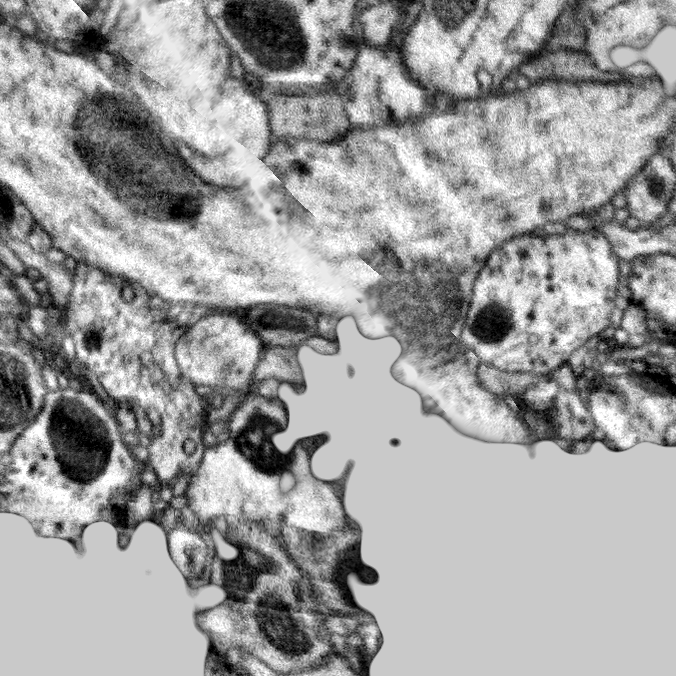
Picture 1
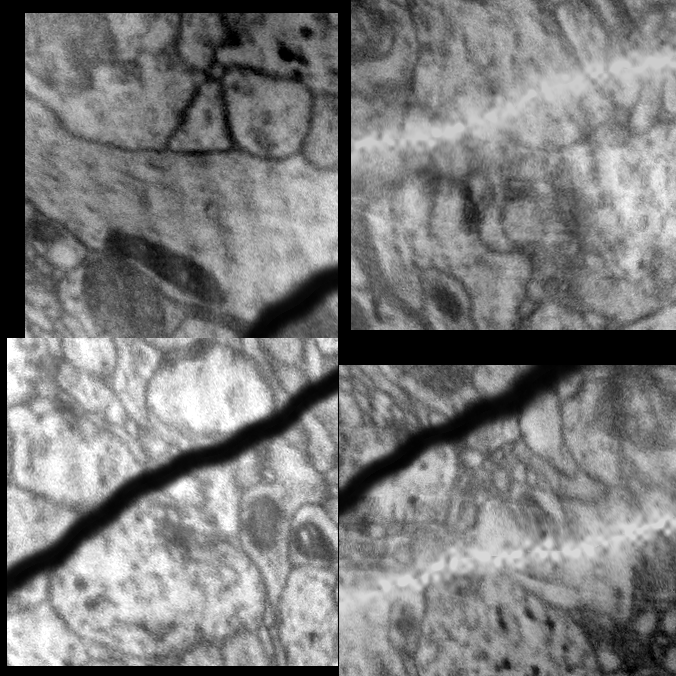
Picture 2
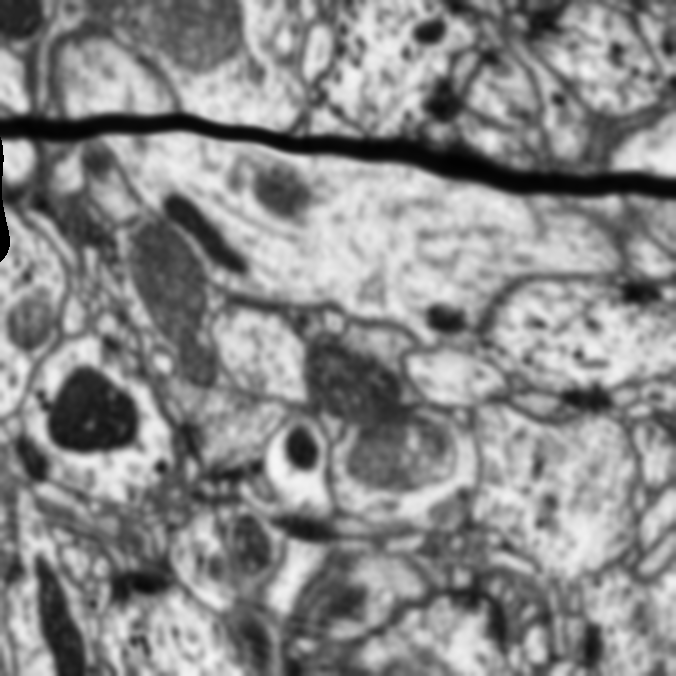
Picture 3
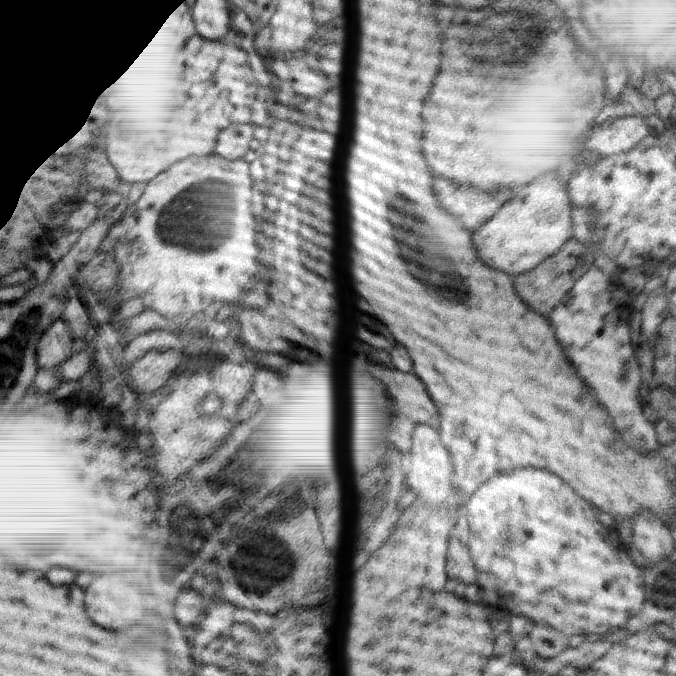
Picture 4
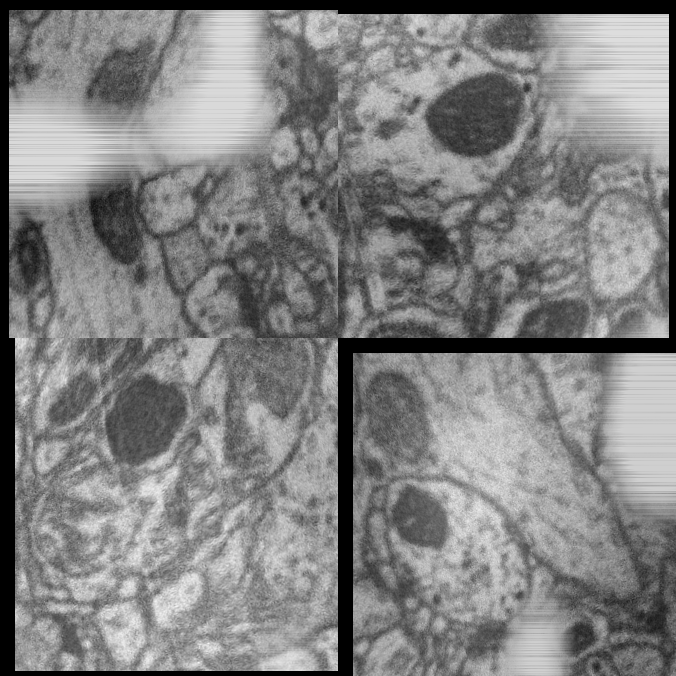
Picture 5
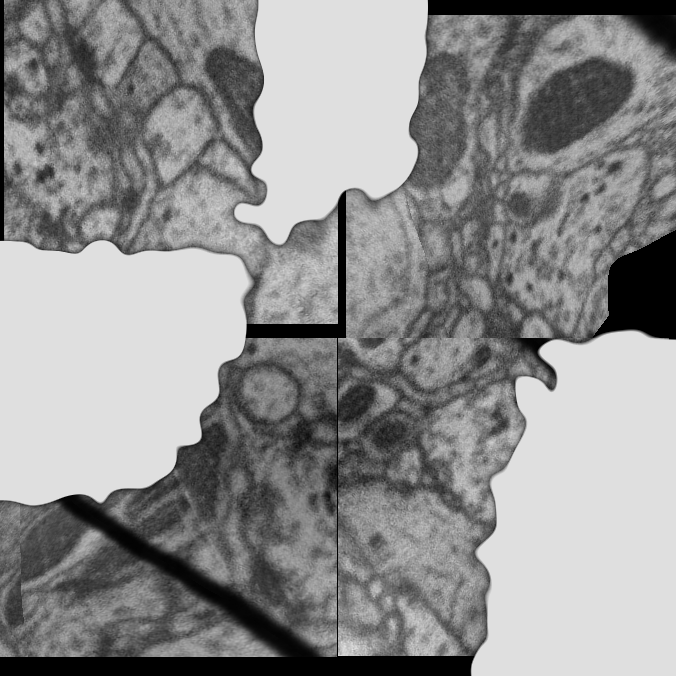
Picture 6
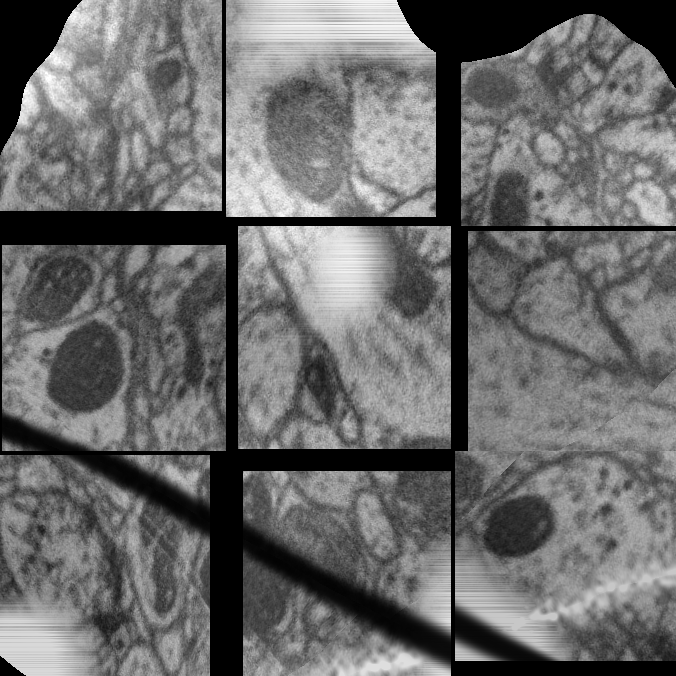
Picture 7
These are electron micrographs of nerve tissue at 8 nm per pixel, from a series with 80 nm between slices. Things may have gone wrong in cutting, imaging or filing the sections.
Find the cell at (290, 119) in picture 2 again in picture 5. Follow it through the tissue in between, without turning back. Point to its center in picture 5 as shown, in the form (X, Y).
(166, 205)

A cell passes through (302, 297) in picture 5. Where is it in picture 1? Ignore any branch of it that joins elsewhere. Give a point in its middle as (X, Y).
(290, 23)

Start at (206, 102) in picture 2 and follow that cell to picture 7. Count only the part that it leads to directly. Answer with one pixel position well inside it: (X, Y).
(377, 199)

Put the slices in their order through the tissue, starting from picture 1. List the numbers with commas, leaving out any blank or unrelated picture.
1, 7, 5, 6, 4, 3, 2

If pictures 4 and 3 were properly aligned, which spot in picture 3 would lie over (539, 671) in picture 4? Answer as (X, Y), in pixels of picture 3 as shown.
(673, 419)

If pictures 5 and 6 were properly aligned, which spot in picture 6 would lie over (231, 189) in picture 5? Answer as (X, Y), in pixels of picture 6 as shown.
(126, 162)

